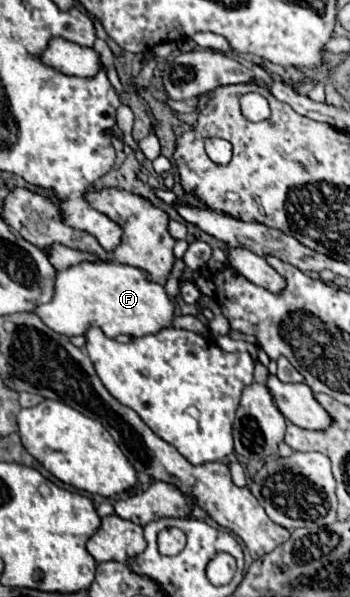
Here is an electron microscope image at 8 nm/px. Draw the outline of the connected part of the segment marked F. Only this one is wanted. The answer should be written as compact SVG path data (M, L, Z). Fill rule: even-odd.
M78 262L56 272L54 296L48 304L32 310L54 332L74 338L84 336L92 326L100 328L108 338L118 334L146 336L172 326L174 304L168 300L164 286L148 282L142 270L116 262Z

